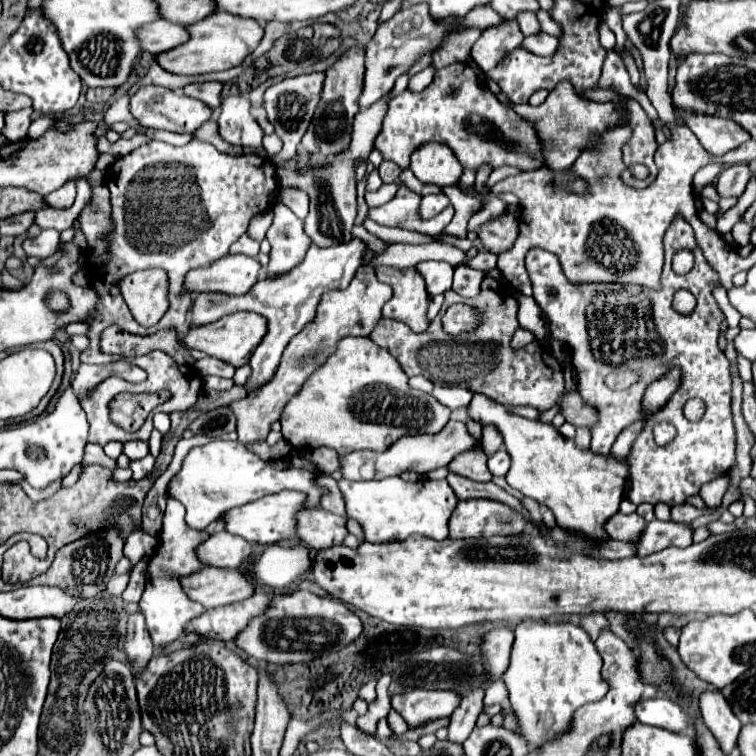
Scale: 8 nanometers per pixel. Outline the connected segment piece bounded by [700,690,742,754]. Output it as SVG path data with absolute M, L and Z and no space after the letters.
M708 690L700 696L700 710L702 710L704 724L718 740L722 752L730 754L738 742L738 734L740 734L742 724L738 722L738 718L730 710L726 698L720 692Z

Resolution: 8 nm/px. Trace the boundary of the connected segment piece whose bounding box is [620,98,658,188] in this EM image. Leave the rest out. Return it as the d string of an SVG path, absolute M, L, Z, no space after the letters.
M626 98L624 100L624 106L628 110L628 118L626 118L626 126L632 128L632 136L630 140L622 146L622 160L626 166L630 164L646 164L650 168L650 176L642 182L634 180L630 176L630 172L622 172L620 174L620 180L628 186L634 186L634 188L646 188L648 184L652 184L658 175L658 169L654 162L654 154L658 148L658 143L656 142L656 132L654 132L654 126L648 116L644 114L644 110L638 100L634 98Z

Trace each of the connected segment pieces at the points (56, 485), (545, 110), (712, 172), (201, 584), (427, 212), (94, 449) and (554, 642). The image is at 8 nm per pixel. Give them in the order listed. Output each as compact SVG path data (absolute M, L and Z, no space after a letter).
M62 479L55 480L45 489L38 490L31 487L27 482L21 483L24 492L34 502L43 501L52 497L56 493L56 491L60 488L61 484L62 484Z
M570 80L560 82L556 86L556 90L550 92L550 96L544 100L544 104L540 106L530 106L530 104L512 104L512 108L522 114L526 120L534 122L538 126L538 130L548 130L550 132L538 132L540 140L544 142L544 156L546 156L546 166L556 170L556 186L566 188L574 194L586 194L588 192L588 184L582 178L572 176L570 172L562 172L566 168L572 166L572 162L580 156L580 148L588 142L588 136L592 136L594 132L604 132L612 126L616 126L622 118L618 104L614 102L594 102L594 100L584 100L582 96L576 94L574 86L570 86Z
M710 164L710 166L704 166L702 170L696 172L696 176L694 176L694 190L696 190L698 196L700 196L702 188L704 188L706 184L710 184L710 182L716 180L716 176L720 174L720 170L722 170L720 164Z
M206 568L182 578L182 586L190 598L206 608L218 608L232 602L246 600L254 594L256 586L240 570Z
M438 194L438 196L424 196L422 204L420 204L420 216L422 218L432 218L438 212L442 212L446 206L450 206L448 196Z
M88 443L85 448L84 458L81 467L97 464L109 469L117 468L116 460L109 458L104 454L103 447L98 444Z
M524 620L516 628L510 666L502 680L510 694L512 714L518 722L522 738L540 748L542 744L560 738L570 730L574 712L586 702L602 700L608 684L600 676L602 658L596 652L590 636L574 624L546 624Z

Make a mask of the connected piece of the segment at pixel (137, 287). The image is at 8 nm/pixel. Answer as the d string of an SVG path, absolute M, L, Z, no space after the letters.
M163 269L132 272L124 276L118 286L132 316L142 326L154 326L168 310L168 277Z

